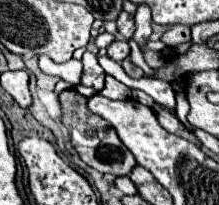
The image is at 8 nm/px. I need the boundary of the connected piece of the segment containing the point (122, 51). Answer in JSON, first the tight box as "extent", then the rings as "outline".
{"extent":[107,39,131,61],"outline":[[[115,39],[115,41],[109,45],[107,55],[109,55],[111,59],[115,59],[115,61],[123,61],[123,59],[127,59],[127,57],[131,55],[131,47],[129,47],[129,43],[127,43],[125,39]]]}

